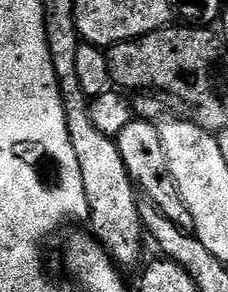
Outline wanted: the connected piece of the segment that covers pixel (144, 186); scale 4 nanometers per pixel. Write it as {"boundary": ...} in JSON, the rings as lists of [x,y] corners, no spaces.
{"boundary":[[[137,117],[115,138],[119,153],[123,157],[123,165],[127,165],[127,173],[144,198],[153,202],[169,221],[175,221],[179,229],[192,232],[191,212],[183,197],[179,197],[179,185],[175,185],[175,177],[171,177],[171,165],[167,161],[167,153],[163,153],[160,126],[156,122]]]}

